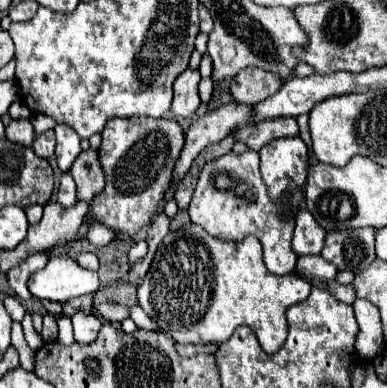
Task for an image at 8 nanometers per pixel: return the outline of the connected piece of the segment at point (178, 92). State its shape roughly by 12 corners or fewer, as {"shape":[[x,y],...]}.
{"shape":[[187,68],[173,82],[171,112],[195,116],[199,72]]}

